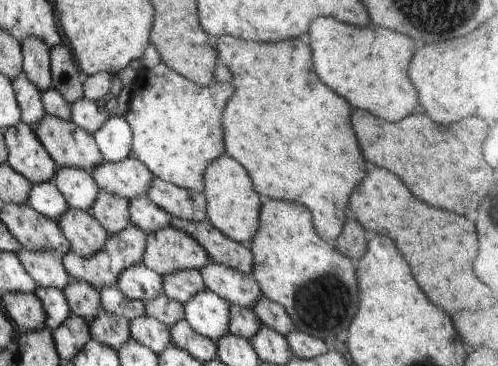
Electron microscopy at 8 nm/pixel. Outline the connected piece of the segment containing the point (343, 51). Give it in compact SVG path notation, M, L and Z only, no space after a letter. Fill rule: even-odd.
M316 19L310 25L310 47L318 77L354 107L366 109L386 121L400 121L418 107L418 91L408 77L414 41L388 29L350 27L336 19Z

